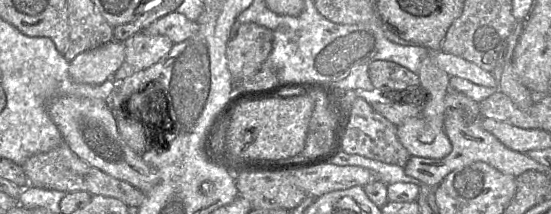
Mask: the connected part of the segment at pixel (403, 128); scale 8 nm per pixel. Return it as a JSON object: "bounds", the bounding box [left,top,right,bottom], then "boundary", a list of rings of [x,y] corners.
{"bounds":[397,115,452,159],"boundary":[[[422,115],[408,118],[397,126],[397,136],[411,156],[441,159],[452,151],[439,119],[426,120]]]}

